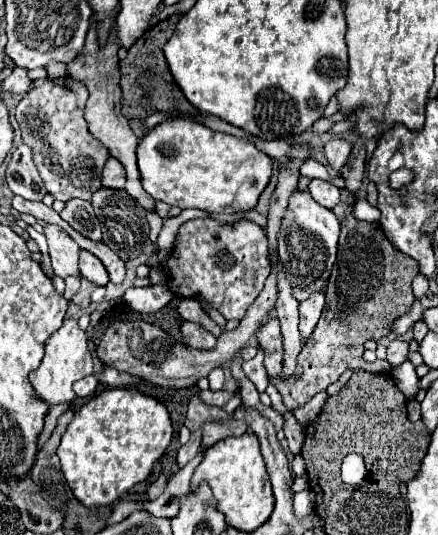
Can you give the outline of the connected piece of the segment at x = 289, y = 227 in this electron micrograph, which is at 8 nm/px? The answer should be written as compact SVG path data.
M294 191L288 203L288 211L282 219L280 239L278 239L278 253L284 265L284 275L292 285L292 295L296 301L304 301L316 291L322 291L332 265L336 261L340 239L340 221L334 211L318 205L308 191Z

